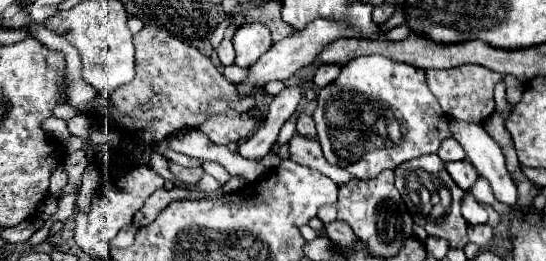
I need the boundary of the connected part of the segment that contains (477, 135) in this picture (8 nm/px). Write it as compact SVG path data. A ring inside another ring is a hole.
M449 122L453 138L465 148L467 160L475 166L479 176L483 176L495 194L495 200L515 206L517 204L517 188L507 172L503 152L499 144L483 130L481 124L467 122Z

